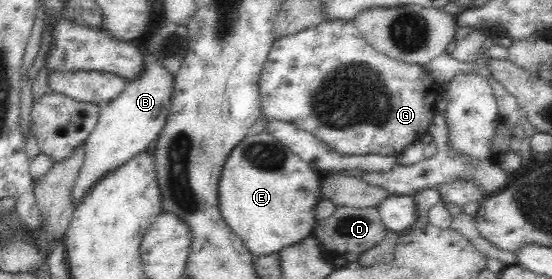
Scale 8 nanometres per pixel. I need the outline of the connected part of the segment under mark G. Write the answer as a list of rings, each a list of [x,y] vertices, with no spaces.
[[[328,20],[302,32],[278,37],[259,78],[262,112],[265,118],[295,124],[346,156],[364,154],[397,155],[426,134],[436,111],[436,81],[424,65],[394,60],[374,50],[352,21]]]

